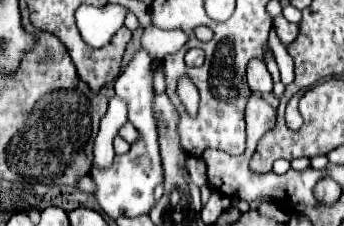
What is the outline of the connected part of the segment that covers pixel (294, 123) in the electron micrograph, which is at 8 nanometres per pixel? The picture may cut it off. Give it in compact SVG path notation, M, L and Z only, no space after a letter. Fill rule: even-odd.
M297 93L291 98L291 101L287 103L287 111L285 111L285 121L287 121L287 127L289 129L299 129L301 127L301 113L297 109L297 103L301 99L301 93Z

